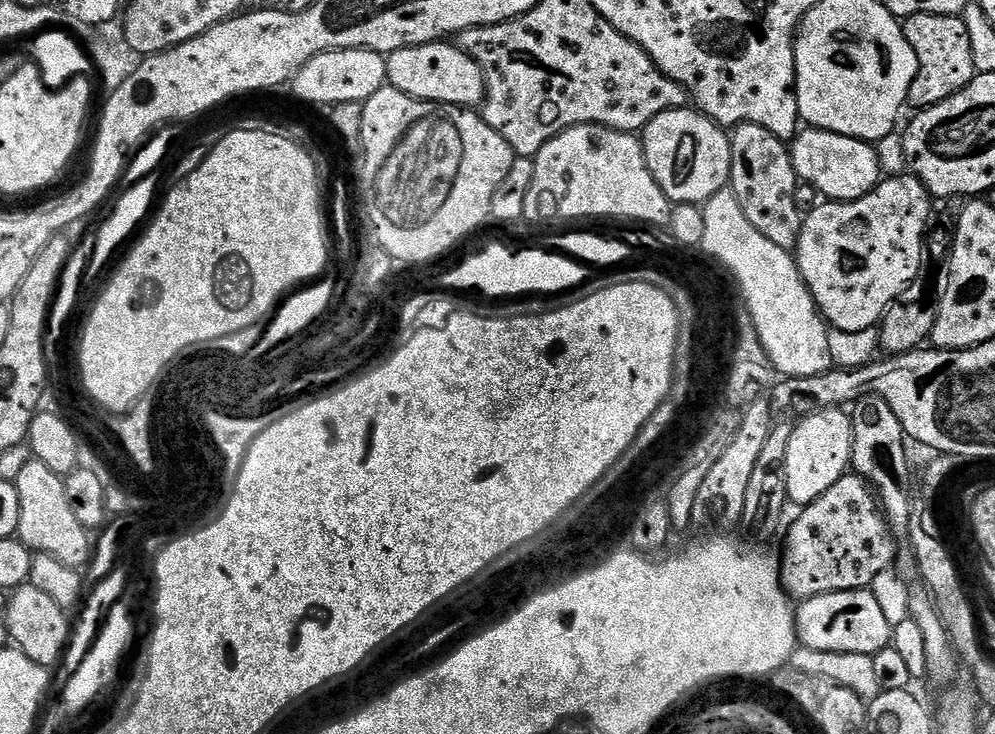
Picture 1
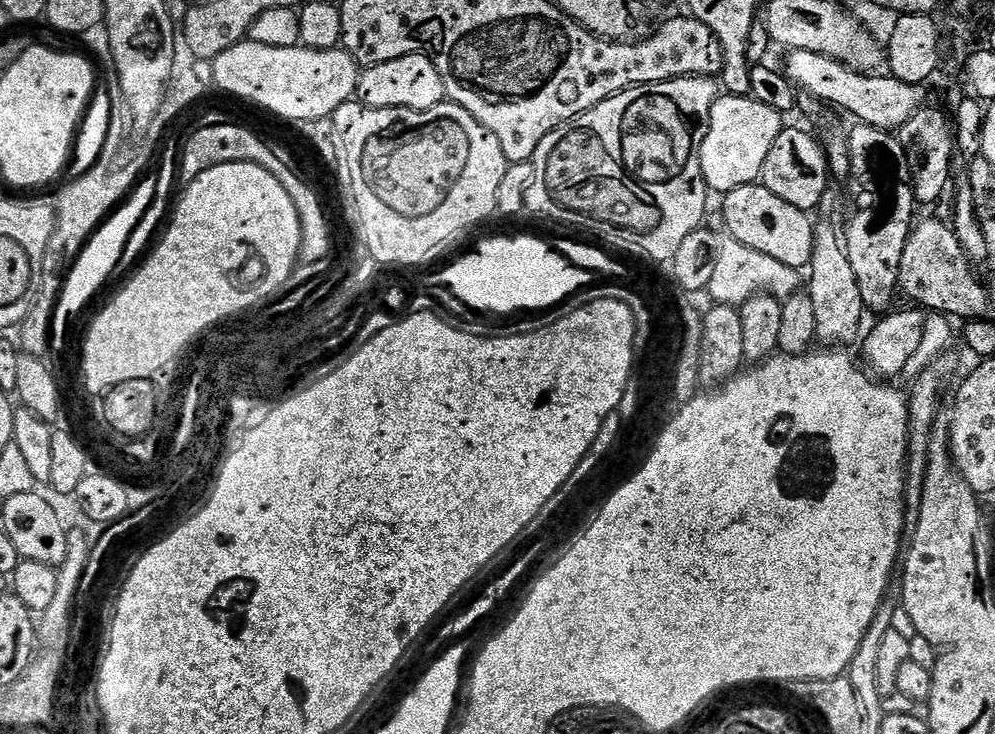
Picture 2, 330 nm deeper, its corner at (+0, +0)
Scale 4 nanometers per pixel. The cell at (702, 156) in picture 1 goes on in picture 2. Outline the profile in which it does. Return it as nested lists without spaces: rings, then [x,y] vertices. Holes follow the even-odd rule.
[[[717,95],[714,106],[710,110],[710,122],[708,133],[700,147],[700,161],[702,162],[702,174],[709,189],[713,193],[727,194],[738,190],[738,186],[754,184],[760,180],[760,171],[766,162],[766,154],[770,154],[770,146],[774,146],[774,138],[783,132],[786,127],[785,117],[775,112],[770,106],[752,96]]]

